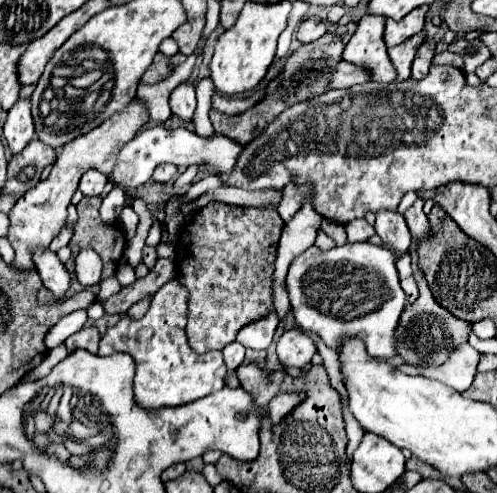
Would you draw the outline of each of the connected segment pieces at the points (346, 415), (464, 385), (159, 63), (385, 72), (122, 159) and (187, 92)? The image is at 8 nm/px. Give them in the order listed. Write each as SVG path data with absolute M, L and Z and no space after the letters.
M341 397L341 404L342 404L342 414L345 422L346 434L348 438L346 455L348 456L348 461L352 462L353 453L360 444L365 431L360 426L356 418L354 418L354 416L350 412L348 405L344 404L342 397Z
M462 342L450 352L448 360L442 366L417 368L404 364L398 368L411 376L420 375L438 380L462 394L464 390L470 388L478 362L480 362L480 352L476 352L468 342Z
M158 52L156 58L154 58L154 62L152 62L152 66L148 68L148 72L144 72L142 84L156 84L156 82L168 78L170 76L170 66L168 64L176 66L176 64L180 64L184 60L186 60L186 56L180 54L180 52L174 54L174 56L164 56L164 54Z
M364 16L342 54L342 60L368 70L370 82L392 82L396 78L382 40L384 22L380 16Z
M146 128L140 134L136 134L118 154L116 168L110 172L110 182L114 182L120 188L138 188L146 184L152 178L152 172L160 164L174 164L174 166L192 166L198 162L208 164L216 174L230 172L232 164L236 162L236 156L242 152L240 144L232 144L232 140L224 140L224 136L214 136L210 140L200 138L188 128Z
M180 84L178 88L172 90L170 94L170 108L172 112L184 120L190 122L194 120L194 110L196 110L196 92L192 84Z

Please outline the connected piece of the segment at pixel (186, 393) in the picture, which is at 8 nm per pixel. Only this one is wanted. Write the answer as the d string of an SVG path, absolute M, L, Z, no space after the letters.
M174 278L156 296L152 296L150 308L142 320L134 322L122 318L116 326L108 328L100 340L98 356L110 356L114 352L126 352L136 362L134 376L134 400L140 408L152 410L162 406L182 406L198 398L204 398L224 388L226 364L222 352L198 354L186 340L186 288Z

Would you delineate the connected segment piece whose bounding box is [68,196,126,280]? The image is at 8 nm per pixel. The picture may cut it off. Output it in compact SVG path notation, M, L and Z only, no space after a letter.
M100 196L82 198L76 204L78 222L74 226L74 236L68 242L68 246L70 246L72 254L76 254L84 246L94 248L104 262L102 280L106 280L114 274L118 260L122 258L126 238L118 226L104 226L100 222L100 212L98 212L100 204L102 204Z

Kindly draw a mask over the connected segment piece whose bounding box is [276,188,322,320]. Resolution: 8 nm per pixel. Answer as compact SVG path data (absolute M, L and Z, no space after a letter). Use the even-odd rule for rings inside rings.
M300 188L306 196L304 206L300 208L300 212L288 222L284 224L282 230L282 238L278 242L278 258L276 258L276 314L280 320L284 320L284 316L290 310L290 300L288 300L288 292L286 292L286 272L290 262L302 254L304 250L308 250L314 240L316 234L320 230L320 220L322 216L316 214L316 210L312 208L312 188Z

